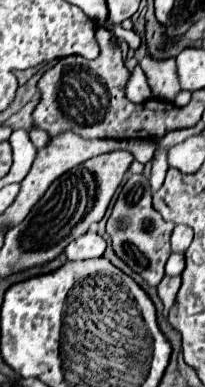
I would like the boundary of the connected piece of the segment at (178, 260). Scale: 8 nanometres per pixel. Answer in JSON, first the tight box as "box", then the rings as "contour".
{"box":[165,253,185,276],"contour":[[[172,253],[165,265],[165,273],[169,276],[180,275],[185,267],[183,254]]]}

